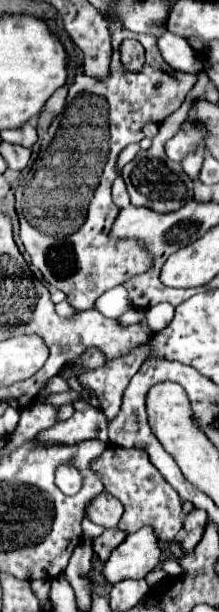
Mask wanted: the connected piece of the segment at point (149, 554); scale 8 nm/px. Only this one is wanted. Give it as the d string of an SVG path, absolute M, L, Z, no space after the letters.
M149 526L129 534L121 542L107 562L103 562L103 578L107 584L117 584L121 580L141 580L161 562L161 548Z

